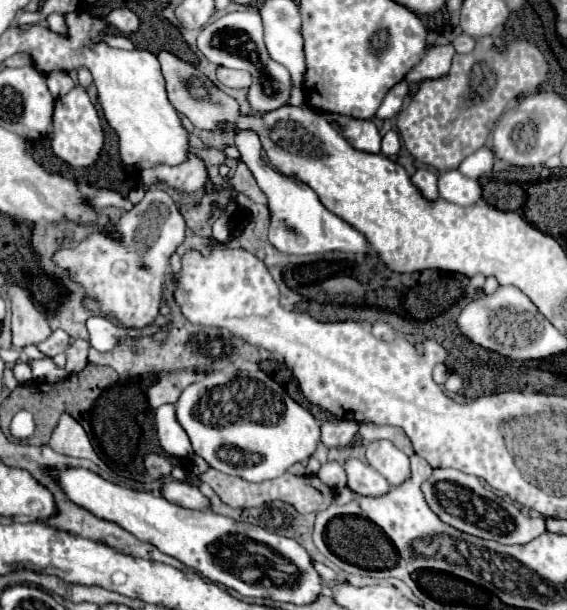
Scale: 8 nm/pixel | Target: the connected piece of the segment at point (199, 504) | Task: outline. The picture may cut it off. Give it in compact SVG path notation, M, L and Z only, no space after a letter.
M165 481L161 487L161 495L175 505L187 507L187 509L207 509L209 501L205 501L205 497L199 493L197 487L183 483L183 481Z

